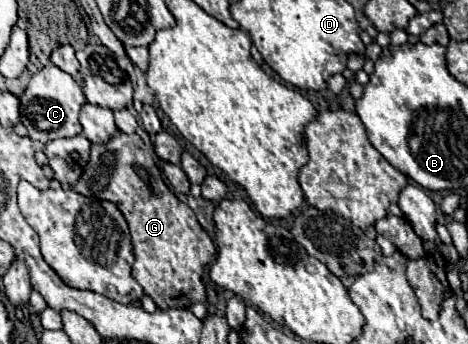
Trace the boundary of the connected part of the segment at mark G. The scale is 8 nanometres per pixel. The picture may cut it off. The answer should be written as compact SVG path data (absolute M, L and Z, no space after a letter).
M118 132L110 142L94 144L86 170L72 188L86 198L108 200L120 208L120 212L124 214L124 218L128 222L130 238L132 238L132 246L134 246L132 276L142 286L144 294L156 302L158 308L168 310L168 308L172 308L172 304L174 304L174 308L188 308L190 304L204 302L206 288L202 284L202 274L204 274L204 268L208 266L208 262L214 258L216 246L210 240L210 236L202 230L202 226L198 224L192 208L188 204L180 202L174 196L174 192L170 192L170 188L162 180L158 166L154 164L152 156L150 156L146 144L142 142L142 138L138 134L128 136L128 134Z

